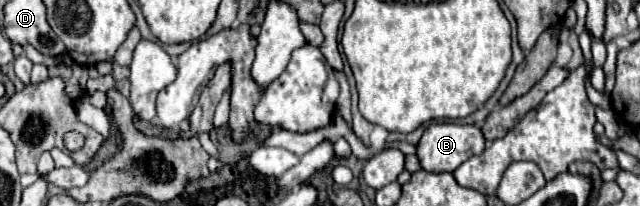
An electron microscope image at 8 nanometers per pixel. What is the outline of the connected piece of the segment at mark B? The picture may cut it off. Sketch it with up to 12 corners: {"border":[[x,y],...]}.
{"border":[[432,123],[416,155],[430,173],[484,151],[476,125]]}

